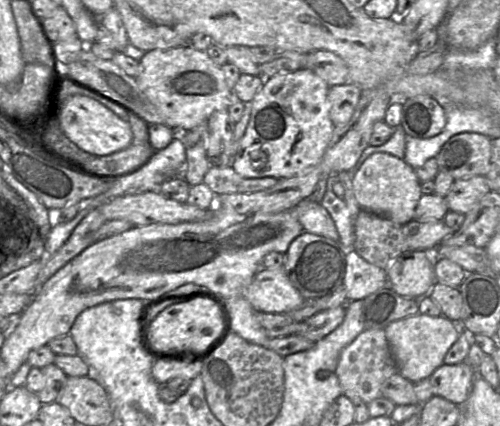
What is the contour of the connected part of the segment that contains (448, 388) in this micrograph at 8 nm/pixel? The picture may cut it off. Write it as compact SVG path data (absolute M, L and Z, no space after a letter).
M466 360L458 364L439 366L429 377L433 387L433 396L441 396L457 405L469 396L477 369Z

